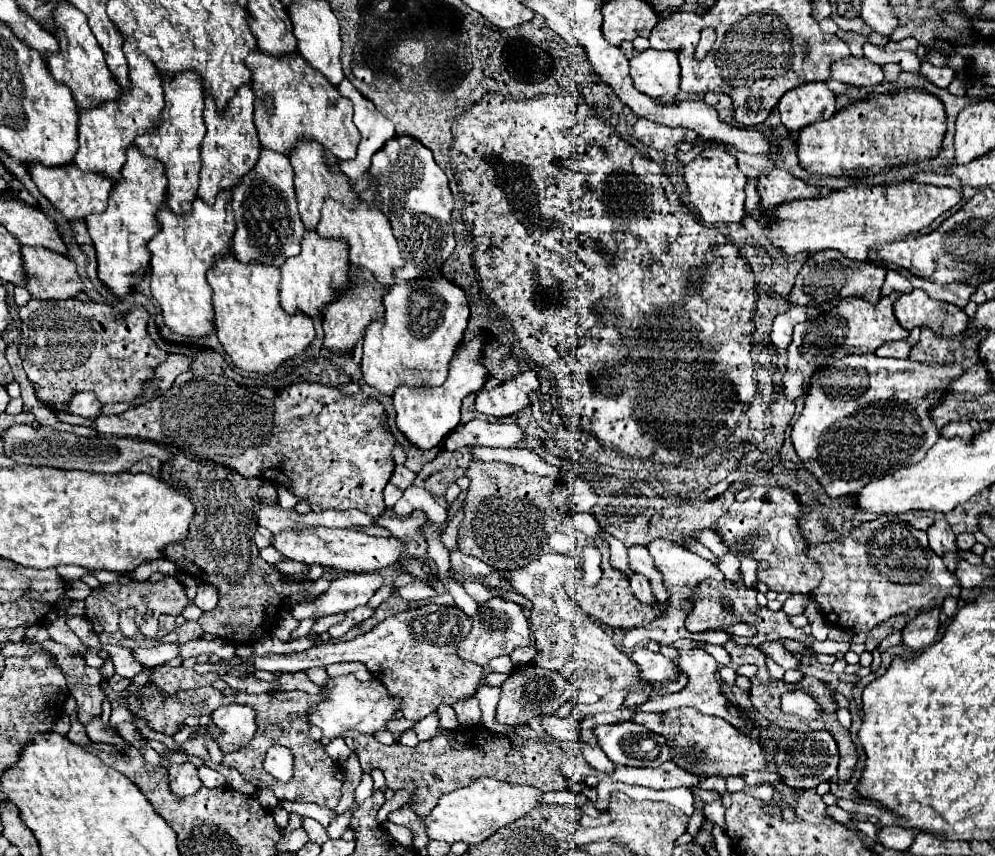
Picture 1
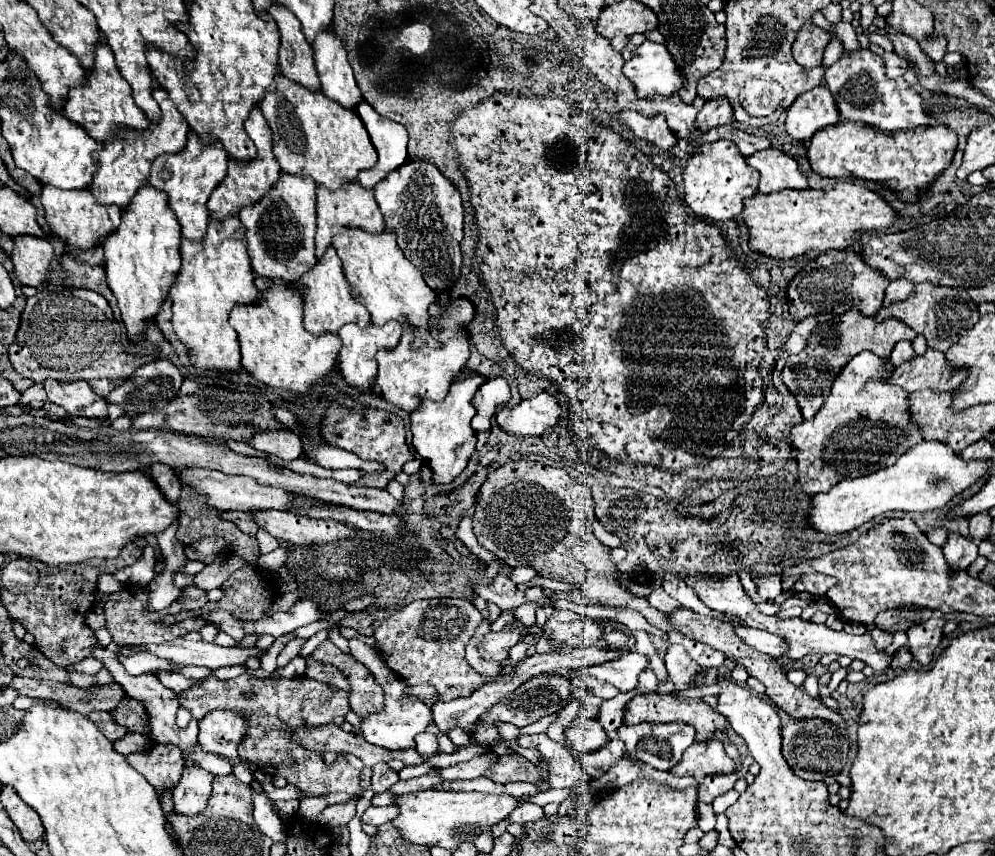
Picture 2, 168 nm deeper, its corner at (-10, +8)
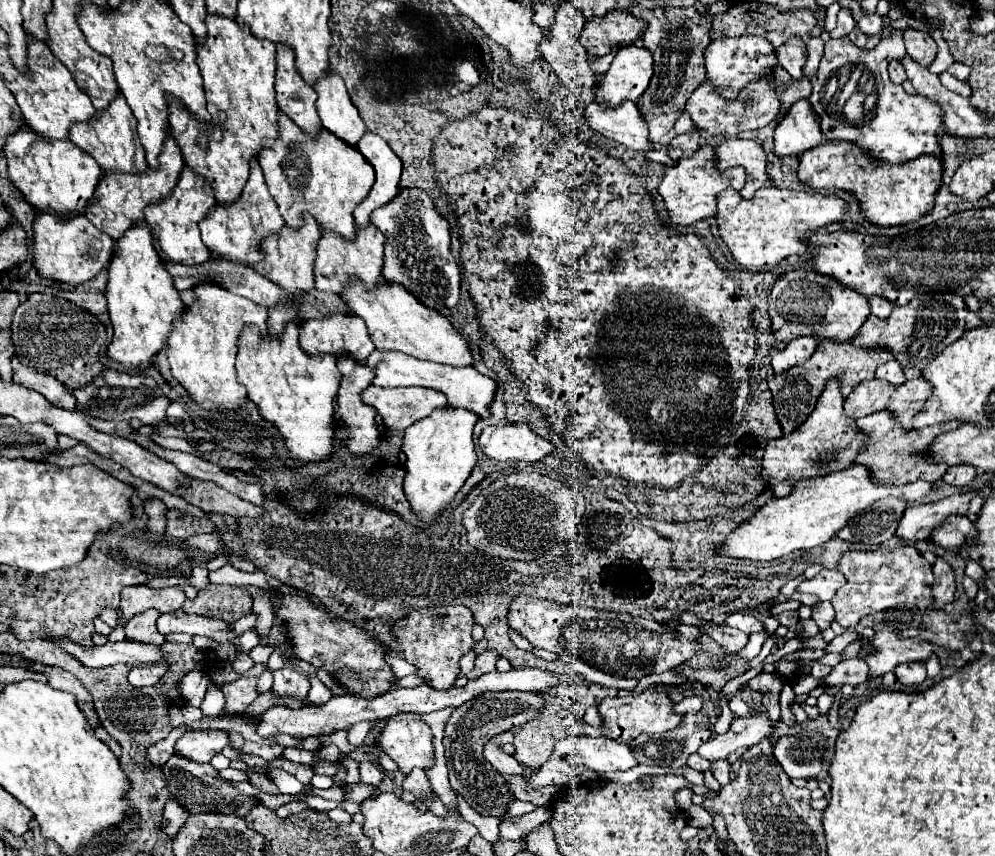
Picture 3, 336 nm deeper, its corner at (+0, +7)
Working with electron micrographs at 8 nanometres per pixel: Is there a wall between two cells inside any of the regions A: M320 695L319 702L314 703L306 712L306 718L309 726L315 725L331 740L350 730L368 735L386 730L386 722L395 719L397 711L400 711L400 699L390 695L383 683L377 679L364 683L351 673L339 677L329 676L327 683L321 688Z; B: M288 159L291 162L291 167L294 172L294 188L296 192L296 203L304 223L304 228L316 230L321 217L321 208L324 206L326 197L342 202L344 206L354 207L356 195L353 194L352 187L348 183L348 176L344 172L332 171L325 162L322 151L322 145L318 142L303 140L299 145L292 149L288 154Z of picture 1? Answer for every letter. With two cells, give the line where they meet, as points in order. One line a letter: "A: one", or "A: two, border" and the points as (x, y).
A: one
B: one

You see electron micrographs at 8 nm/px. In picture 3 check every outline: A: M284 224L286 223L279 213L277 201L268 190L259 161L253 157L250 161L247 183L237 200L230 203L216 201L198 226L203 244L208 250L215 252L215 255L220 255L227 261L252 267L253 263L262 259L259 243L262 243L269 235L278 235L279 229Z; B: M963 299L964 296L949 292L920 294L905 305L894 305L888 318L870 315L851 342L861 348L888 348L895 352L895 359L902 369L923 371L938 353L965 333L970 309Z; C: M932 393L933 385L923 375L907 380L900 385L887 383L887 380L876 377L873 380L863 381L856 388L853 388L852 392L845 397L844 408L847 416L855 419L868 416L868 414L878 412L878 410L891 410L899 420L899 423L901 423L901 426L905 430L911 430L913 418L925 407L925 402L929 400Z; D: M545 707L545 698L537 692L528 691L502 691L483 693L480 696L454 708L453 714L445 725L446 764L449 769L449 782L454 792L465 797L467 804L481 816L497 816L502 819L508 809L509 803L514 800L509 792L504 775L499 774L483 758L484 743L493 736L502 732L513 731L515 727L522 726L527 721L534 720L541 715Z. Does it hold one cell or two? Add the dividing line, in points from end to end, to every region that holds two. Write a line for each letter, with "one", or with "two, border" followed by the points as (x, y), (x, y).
A: one
B: one
C: one
D: one

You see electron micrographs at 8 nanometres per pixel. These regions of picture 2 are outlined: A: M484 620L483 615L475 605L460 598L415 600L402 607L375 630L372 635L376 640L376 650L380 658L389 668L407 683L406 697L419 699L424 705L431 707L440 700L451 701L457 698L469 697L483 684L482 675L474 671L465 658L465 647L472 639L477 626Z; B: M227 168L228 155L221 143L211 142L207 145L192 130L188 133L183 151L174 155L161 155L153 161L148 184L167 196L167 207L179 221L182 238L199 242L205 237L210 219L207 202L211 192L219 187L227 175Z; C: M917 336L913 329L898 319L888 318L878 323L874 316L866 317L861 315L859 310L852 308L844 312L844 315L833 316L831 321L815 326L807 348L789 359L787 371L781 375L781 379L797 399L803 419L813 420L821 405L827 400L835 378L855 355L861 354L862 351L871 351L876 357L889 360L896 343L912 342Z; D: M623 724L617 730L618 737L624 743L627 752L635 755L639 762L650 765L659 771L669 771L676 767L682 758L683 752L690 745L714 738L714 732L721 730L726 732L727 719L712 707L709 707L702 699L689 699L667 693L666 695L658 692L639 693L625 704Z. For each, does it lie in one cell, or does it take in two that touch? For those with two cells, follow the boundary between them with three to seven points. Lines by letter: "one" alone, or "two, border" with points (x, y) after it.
A: two, border (408, 686), (418, 682), (430, 682), (435, 687), (440, 699)
B: one
C: one
D: two, border (624, 724), (676, 720), (689, 724), (695, 730), (696, 741)

